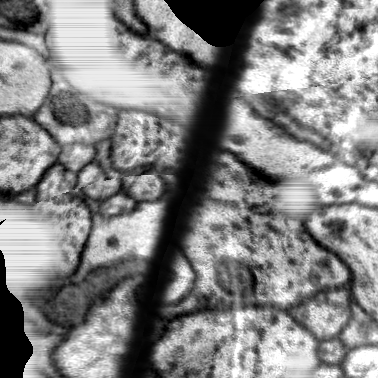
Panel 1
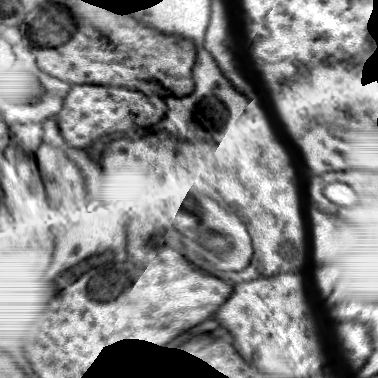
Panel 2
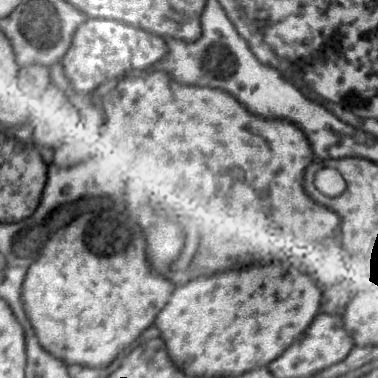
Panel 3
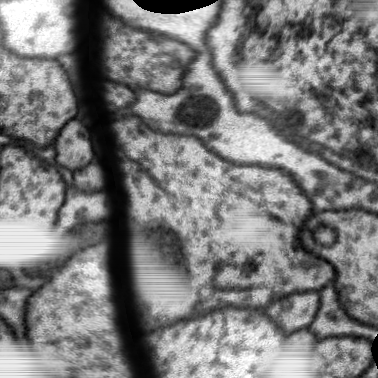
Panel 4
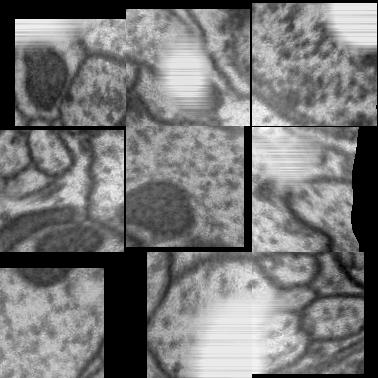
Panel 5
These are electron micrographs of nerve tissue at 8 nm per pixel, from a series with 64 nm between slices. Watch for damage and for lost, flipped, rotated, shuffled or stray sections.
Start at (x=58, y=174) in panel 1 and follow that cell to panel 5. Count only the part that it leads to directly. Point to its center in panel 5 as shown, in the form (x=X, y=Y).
(x=9, y=150)

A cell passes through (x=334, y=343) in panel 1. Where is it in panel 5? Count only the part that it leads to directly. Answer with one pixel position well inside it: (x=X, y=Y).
(x=295, y=300)

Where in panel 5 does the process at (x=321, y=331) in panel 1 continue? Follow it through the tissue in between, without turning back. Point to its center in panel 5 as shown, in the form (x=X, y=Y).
(x=288, y=270)

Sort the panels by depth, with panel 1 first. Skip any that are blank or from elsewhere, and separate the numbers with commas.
1, 2, 3, 4, 5

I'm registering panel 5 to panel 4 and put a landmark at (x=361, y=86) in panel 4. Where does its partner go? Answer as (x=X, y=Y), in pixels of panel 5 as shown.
(x=347, y=57)

